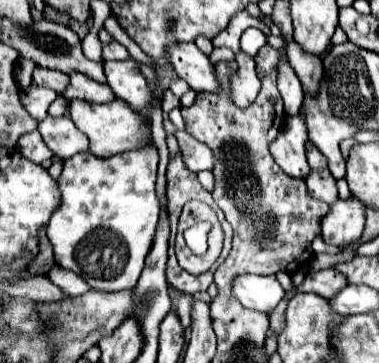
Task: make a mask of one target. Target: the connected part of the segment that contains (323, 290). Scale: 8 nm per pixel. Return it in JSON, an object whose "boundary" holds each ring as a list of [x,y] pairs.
{"boundary":[[[320,270],[320,272],[310,272],[302,282],[302,286],[298,288],[298,292],[314,292],[330,300],[338,290],[342,290],[342,286],[348,286],[342,274],[338,274],[336,270]]]}

